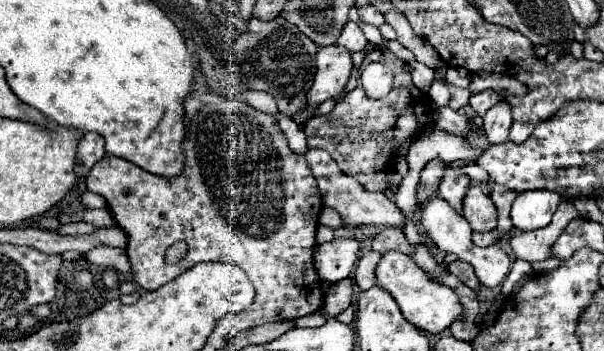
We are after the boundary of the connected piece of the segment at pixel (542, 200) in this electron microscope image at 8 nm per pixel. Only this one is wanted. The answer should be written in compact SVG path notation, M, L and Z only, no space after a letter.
M532 190L518 194L510 212L512 226L520 232L532 232L548 226L560 200L562 198L550 190Z

